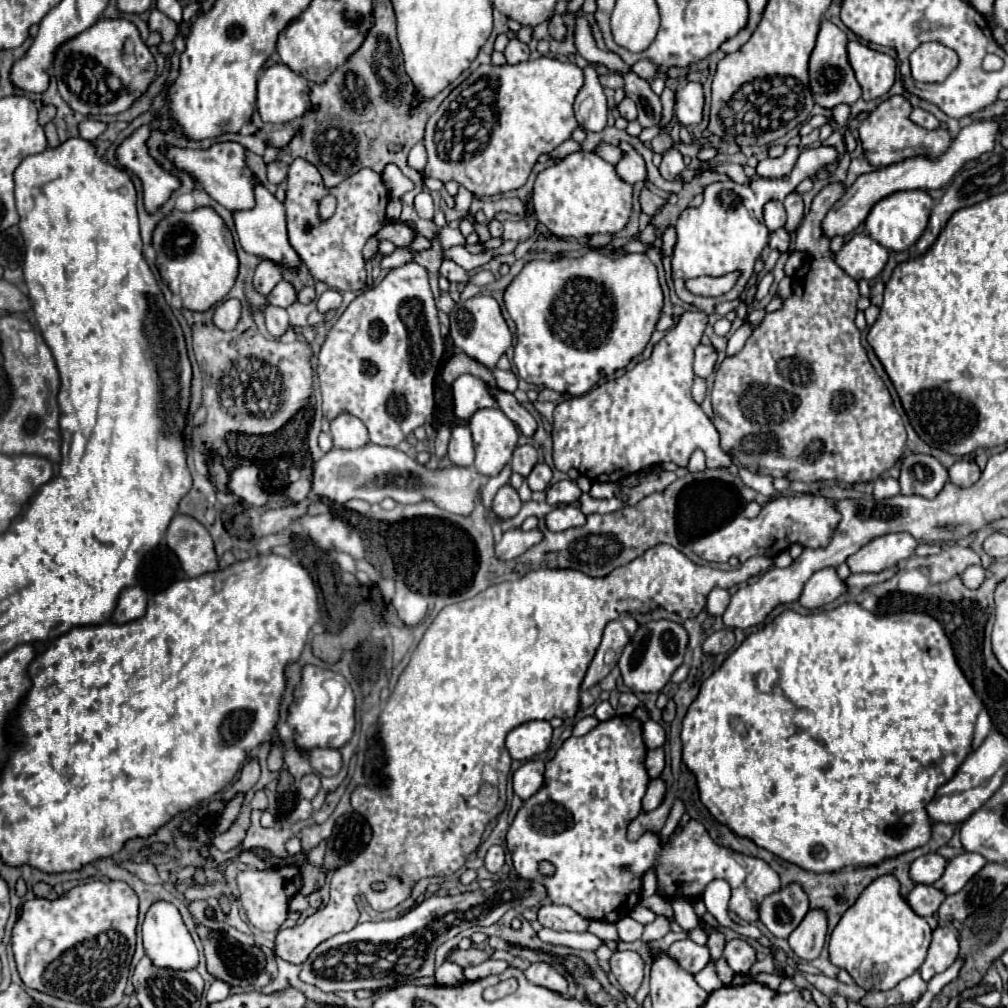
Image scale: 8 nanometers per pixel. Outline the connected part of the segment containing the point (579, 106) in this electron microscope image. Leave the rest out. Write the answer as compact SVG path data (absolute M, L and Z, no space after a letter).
M586 67L584 77L586 77L584 87L580 89L574 101L576 119L578 123L582 123L582 129L586 131L602 131L608 119L606 95L604 95L604 89L598 81L598 73L594 71L594 67Z

